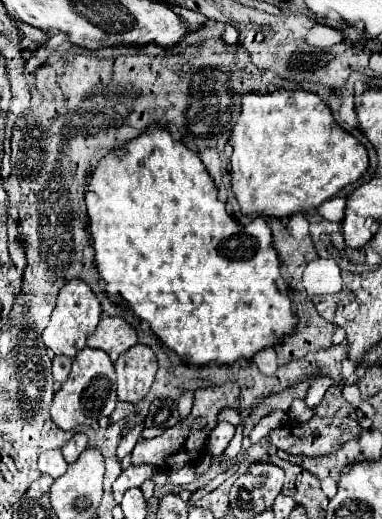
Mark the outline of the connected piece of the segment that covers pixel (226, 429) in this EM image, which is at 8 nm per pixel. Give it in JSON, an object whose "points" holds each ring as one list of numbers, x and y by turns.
{"points":[[225,421,217,423,207,437,207,453,213,457,219,457,225,451,225,447,229,445,233,433,235,433,235,427,231,423,225,423]]}

